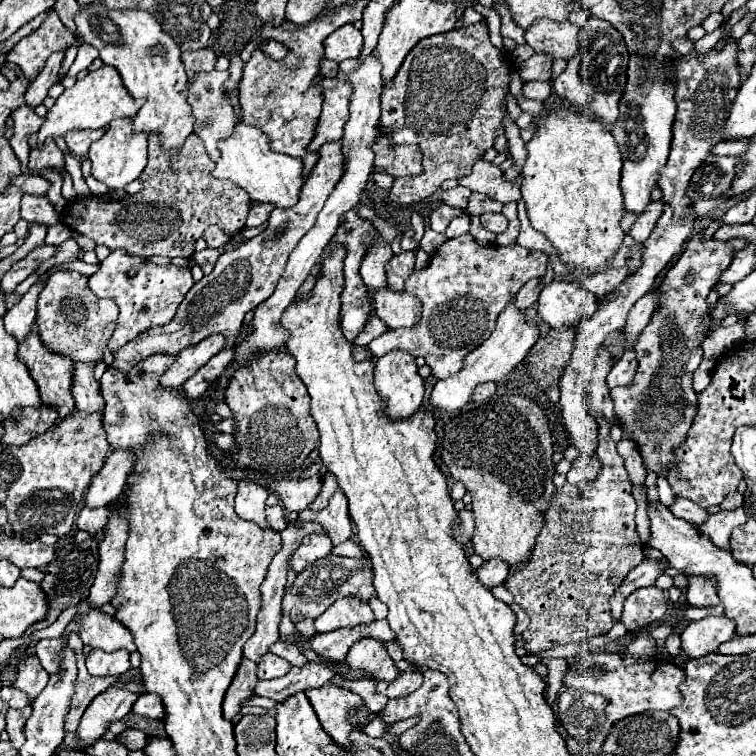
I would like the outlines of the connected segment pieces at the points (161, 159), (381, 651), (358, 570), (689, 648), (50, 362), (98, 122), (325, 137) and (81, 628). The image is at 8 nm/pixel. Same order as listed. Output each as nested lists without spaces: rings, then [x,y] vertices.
[[[194,133],[172,157],[160,149],[160,137],[148,137],[148,165],[140,173],[142,189],[136,195],[126,195],[116,201],[94,195],[90,199],[76,197],[60,213],[62,223],[112,251],[126,249],[138,257],[190,257],[196,239],[202,237],[208,225],[217,224],[235,234],[246,223],[250,211],[248,193],[232,181],[212,179],[212,167],[214,161],[208,157],[202,139]]]
[[[362,639],[352,645],[352,649],[346,655],[348,663],[348,673],[340,675],[342,679],[364,679],[372,677],[376,681],[392,681],[398,677],[398,669],[394,661],[388,657],[384,643],[374,641],[374,639]]]
[[[328,555],[312,565],[308,565],[294,581],[292,589],[286,591],[282,609],[290,615],[292,621],[318,617],[340,597],[358,597],[362,601],[370,601],[376,597],[376,589],[372,589],[372,563],[364,555],[362,559],[348,559],[338,555]]]
[[[726,615],[694,621],[680,635],[682,651],[688,655],[688,659],[698,659],[708,653],[714,653],[720,643],[732,639],[734,627],[736,625]]]
[[[36,323],[32,325],[32,331],[26,339],[20,341],[18,345],[18,357],[20,361],[26,363],[32,379],[38,385],[40,391],[40,399],[46,405],[52,405],[58,409],[60,413],[60,421],[70,415],[74,411],[74,397],[72,397],[72,361],[68,361],[68,357],[60,357],[58,353],[52,353],[48,349],[44,349],[44,343],[40,341],[38,333],[36,333]]]
[[[102,65],[96,71],[90,71],[86,77],[78,79],[74,87],[66,89],[54,103],[52,109],[48,109],[46,121],[38,131],[38,141],[40,145],[48,137],[58,137],[66,135],[72,129],[100,129],[106,127],[112,119],[116,117],[136,117],[140,105],[144,105],[140,99],[130,97],[130,93],[124,89],[122,77],[114,67]]]
[[[322,79],[324,105],[322,115],[318,119],[316,135],[310,143],[310,151],[318,151],[326,141],[336,141],[344,133],[344,125],[348,121],[348,103],[352,87],[340,79]]]
[[[90,609],[82,615],[76,615],[64,629],[64,635],[70,633],[78,633],[84,645],[98,647],[102,651],[136,651],[130,631],[120,621],[98,609]]]

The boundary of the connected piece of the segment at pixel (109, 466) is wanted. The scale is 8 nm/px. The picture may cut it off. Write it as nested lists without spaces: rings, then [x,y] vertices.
[[[112,451],[112,455],[106,459],[104,467],[100,469],[100,473],[94,477],[94,481],[88,487],[86,493],[86,507],[96,509],[96,507],[104,507],[110,501],[118,499],[122,493],[122,487],[128,479],[128,473],[132,471],[134,465],[134,455],[132,451]]]

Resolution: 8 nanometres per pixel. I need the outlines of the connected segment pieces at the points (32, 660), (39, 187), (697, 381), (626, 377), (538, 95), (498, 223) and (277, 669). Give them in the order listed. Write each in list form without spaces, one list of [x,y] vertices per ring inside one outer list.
[[[28,655],[28,657],[20,659],[12,687],[26,691],[28,697],[34,699],[46,687],[46,683],[48,683],[48,673],[42,669],[36,655]]]
[[[18,175],[14,177],[12,185],[20,187],[24,193],[30,193],[30,195],[46,195],[48,191],[48,181],[38,175]]]
[[[702,359],[702,365],[698,367],[698,371],[694,373],[694,387],[696,387],[696,393],[702,393],[710,379],[712,379],[712,371],[714,371],[714,361],[710,359]]]
[[[630,349],[628,353],[624,353],[624,355],[616,361],[616,365],[612,367],[612,371],[608,373],[608,387],[614,389],[614,387],[618,387],[618,385],[628,385],[628,383],[634,379],[636,367],[638,367],[636,353]]]
[[[526,81],[522,85],[522,95],[528,99],[546,101],[550,95],[550,83],[548,81]]]
[[[484,213],[480,215],[480,221],[492,233],[504,233],[508,227],[508,219],[502,213]]]
[[[266,653],[262,657],[262,661],[258,663],[258,679],[276,679],[276,677],[282,677],[288,673],[292,665],[278,657],[278,655],[272,655],[272,653]]]

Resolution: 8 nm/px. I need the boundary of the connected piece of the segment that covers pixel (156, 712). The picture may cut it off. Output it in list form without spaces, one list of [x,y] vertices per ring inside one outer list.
[[[152,693],[140,695],[138,701],[134,703],[132,711],[138,715],[144,715],[144,717],[150,717],[150,719],[164,719],[164,705],[162,705],[160,697],[156,697]]]

